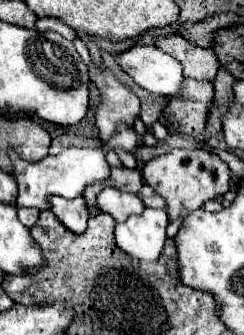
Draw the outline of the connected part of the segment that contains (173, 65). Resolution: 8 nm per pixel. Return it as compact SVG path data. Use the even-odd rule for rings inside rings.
M135 45L133 49L117 55L117 63L143 89L157 93L157 95L165 95L165 97L185 99L183 67L177 59L163 53L161 49Z

